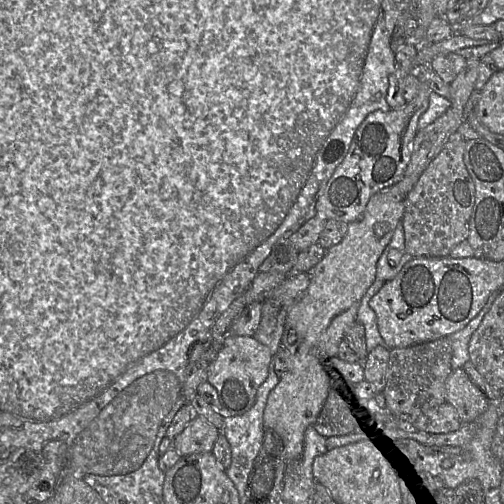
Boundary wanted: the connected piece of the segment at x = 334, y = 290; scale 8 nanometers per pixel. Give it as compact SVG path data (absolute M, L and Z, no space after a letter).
M382 189L371 196L362 216L349 223L343 239L326 249L320 262L308 272L310 283L288 312L281 339L281 350L287 358L287 371L269 394L263 415L264 429L277 432L283 440L286 463L301 459L305 431L315 423L330 395L334 376L329 367L329 357L337 354L342 339L348 334L348 328L357 321L356 315L362 297L375 279L377 262L403 218L404 200L402 194L390 192L390 189Z

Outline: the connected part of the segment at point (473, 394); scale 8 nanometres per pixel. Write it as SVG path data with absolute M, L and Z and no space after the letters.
M463 368L451 372L445 388L446 402L456 409L462 424L474 422L490 403L485 393L472 382Z

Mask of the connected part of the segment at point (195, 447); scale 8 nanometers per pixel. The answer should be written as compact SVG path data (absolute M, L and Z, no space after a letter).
M195 416L185 429L175 437L174 450L176 450L180 457L212 452L220 433L220 430L209 423L204 417Z

